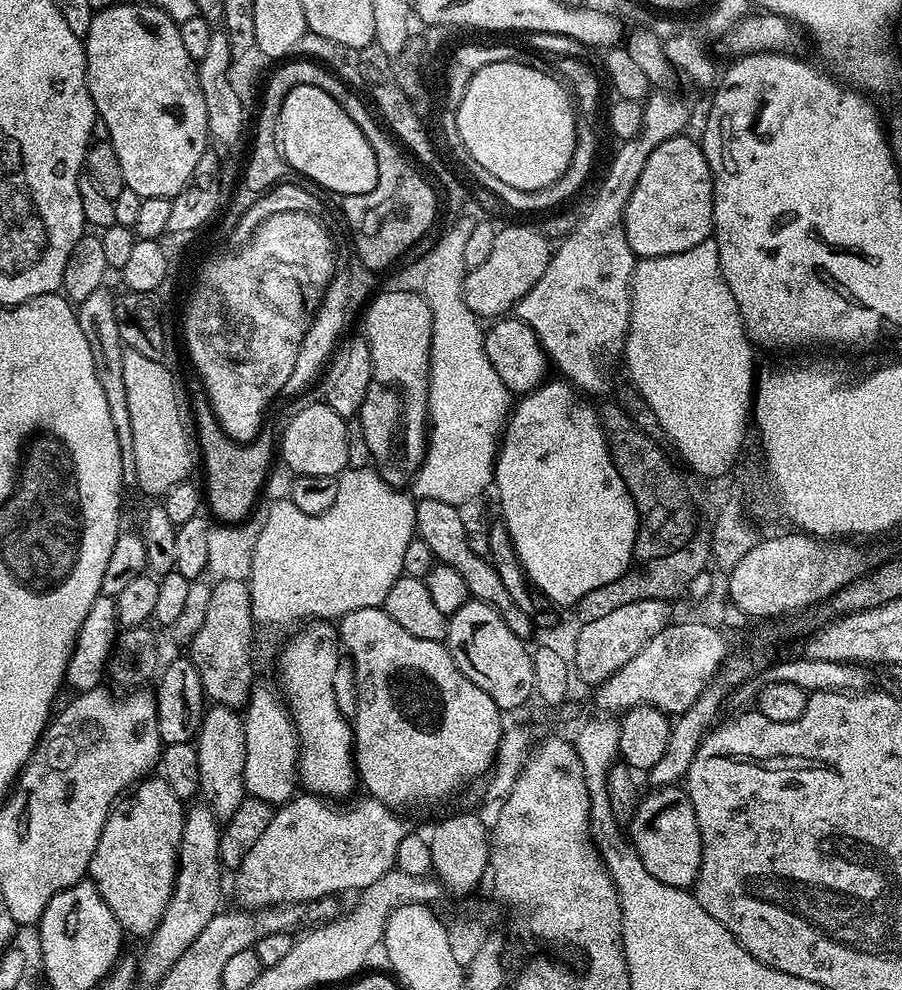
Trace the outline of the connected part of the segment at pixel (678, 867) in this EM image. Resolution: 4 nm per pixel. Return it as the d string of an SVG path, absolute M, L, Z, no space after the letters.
M683 787L656 788L649 796L639 797L630 825L630 843L638 858L642 858L642 866L658 882L685 890L695 885L702 862L702 838L694 806Z

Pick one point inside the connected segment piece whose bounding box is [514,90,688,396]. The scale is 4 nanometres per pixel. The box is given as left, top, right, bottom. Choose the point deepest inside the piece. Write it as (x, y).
(580, 310)

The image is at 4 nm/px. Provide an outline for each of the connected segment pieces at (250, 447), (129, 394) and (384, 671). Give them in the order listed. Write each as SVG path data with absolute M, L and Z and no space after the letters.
M200 390L192 396L192 416L196 419L194 440L198 445L199 455L201 452L204 458L206 502L207 505L209 502L210 510L215 516L213 519L223 525L243 523L250 516L248 514L256 500L258 490L270 468L272 452L274 456L274 440L272 444L271 438L264 434L250 444L237 444L224 433L218 418L212 413L212 403Z
M128 348L122 358L126 406L130 406L130 430L134 430L134 483L146 495L156 496L152 498L163 498L171 488L193 475L194 448L190 443L189 429L188 432L184 429L176 380L166 365L164 360L146 358L146 354L138 354L133 348Z
M383 607L379 608L359 608L350 610L350 614L339 617L338 631L340 642L345 653L352 655L352 668L356 671L356 720L354 716L354 759L356 762L356 775L362 788L365 788L367 795L371 799L382 802L386 807L393 810L399 809L399 804L428 804L431 800L436 800L439 796L444 796L447 792L456 792L463 784L468 784L471 780L476 780L485 775L491 769L496 760L496 751L500 745L502 735L502 723L500 716L502 709L498 707L450 658L447 643L439 640L427 640L426 638L414 638L414 634L409 634L407 630L402 630L390 614L384 612Z

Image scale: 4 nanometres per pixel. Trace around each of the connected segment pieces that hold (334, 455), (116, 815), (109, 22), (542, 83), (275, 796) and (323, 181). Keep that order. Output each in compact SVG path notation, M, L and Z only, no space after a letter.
M323 402L308 404L288 424L284 441L279 441L278 452L284 455L288 468L296 476L306 474L326 474L339 477L349 467L348 461L348 424L345 417L334 414L330 406Z
M159 774L141 780L108 811L106 826L102 826L102 838L98 838L98 846L94 846L94 858L90 858L88 876L125 933L133 932L136 936L147 938L160 925L176 881L176 857L180 855L185 811L178 794L170 790L168 783Z
M114 2L109 8L99 9L90 22L90 30L83 37L84 57L86 58L86 74L88 75L88 93L96 107L96 115L106 126L108 140L114 146L114 154L118 154L118 163L122 166L122 178L125 188L134 190L139 196L177 196L190 182L190 174L194 174L194 166L198 166L198 158L209 151L210 137L208 135L208 111L206 110L206 98L202 98L202 86L198 82L197 61L186 54L186 46L182 46L182 34L177 21L172 20L158 6L150 6L147 2L140 4L120 4Z
M496 60L492 64L482 66L470 78L470 82L466 86L466 94L462 98L462 102L457 110L457 133L461 135L462 142L470 150L470 154L474 156L475 161L479 165L484 166L488 173L494 178L502 178L502 182L506 182L506 186L514 186L518 190L538 190L550 186L563 174L570 166L571 155L574 154L576 140L576 126L574 111L574 100L570 95L569 89L555 75L547 76L543 67L531 69L530 66L520 65L516 60Z
M257 687L242 719L246 730L245 793L273 806L287 804L298 788L298 765L302 751L287 703L279 691Z
M294 86L286 94L280 106L278 143L293 173L301 172L326 191L337 192L337 197L366 194L378 182L378 162L366 134L350 122L336 98L318 86Z

